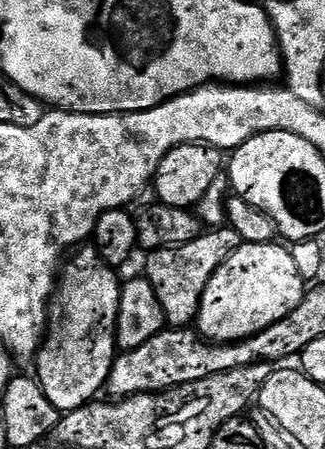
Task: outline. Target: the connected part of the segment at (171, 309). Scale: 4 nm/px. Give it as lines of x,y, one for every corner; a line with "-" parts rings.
222,225
219,231
209,231
207,230
199,235
196,241
183,247
166,247
163,251
152,251
145,256
144,277
152,285
152,289
156,289
156,301
160,301
160,309
164,309
164,317
171,328
189,328
197,320
200,301
208,281
216,273
216,269
220,269
222,262
243,244
242,238
229,225

